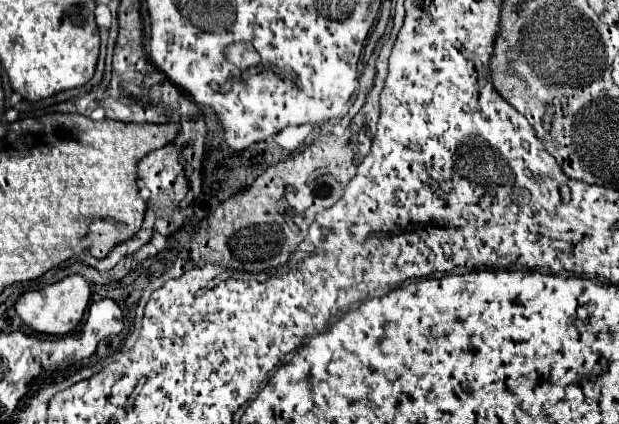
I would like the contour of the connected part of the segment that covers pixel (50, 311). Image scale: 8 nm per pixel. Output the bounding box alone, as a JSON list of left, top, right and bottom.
[16,273,90,335]

